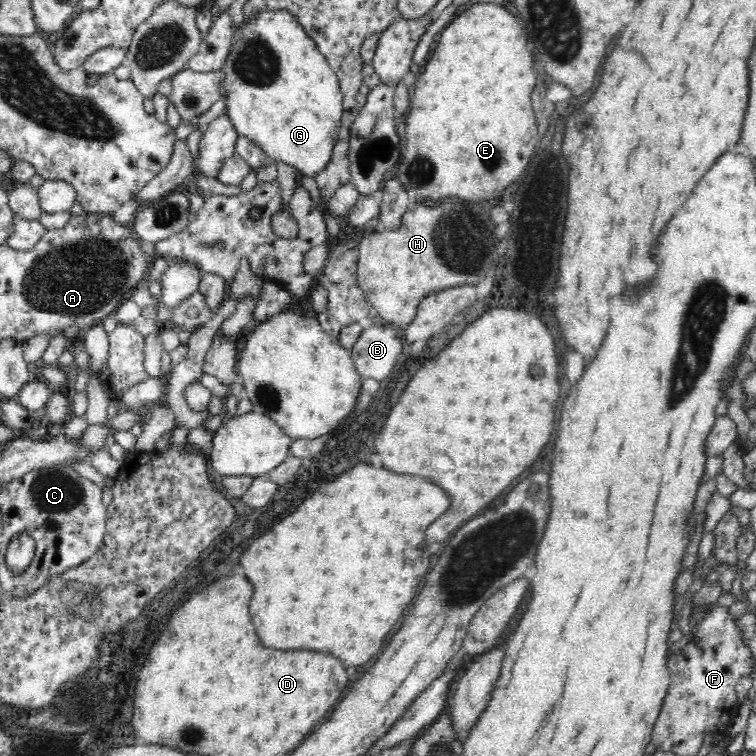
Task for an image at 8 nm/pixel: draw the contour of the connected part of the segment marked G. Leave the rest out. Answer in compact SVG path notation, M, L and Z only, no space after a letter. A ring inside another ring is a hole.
M258 9L258 12L251 13L250 17L244 17L236 26L234 26L234 42L230 46L230 52L226 55L226 60L222 64L222 94L224 94L224 108L226 108L225 117L240 136L248 136L255 144L260 145L264 153L268 155L270 161L284 161L286 164L294 165L300 175L315 176L315 172L323 169L328 160L332 147L338 138L338 131L341 125L341 116L343 113L343 94L339 87L339 80L331 65L326 59L326 55L320 51L316 41L307 35L306 30L300 24L299 19L285 9Z

